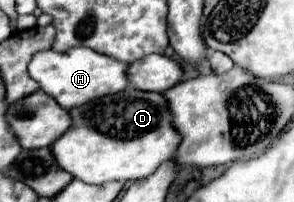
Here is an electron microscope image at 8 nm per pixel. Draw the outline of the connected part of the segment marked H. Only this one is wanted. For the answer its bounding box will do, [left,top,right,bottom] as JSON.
[28,46,128,110]

